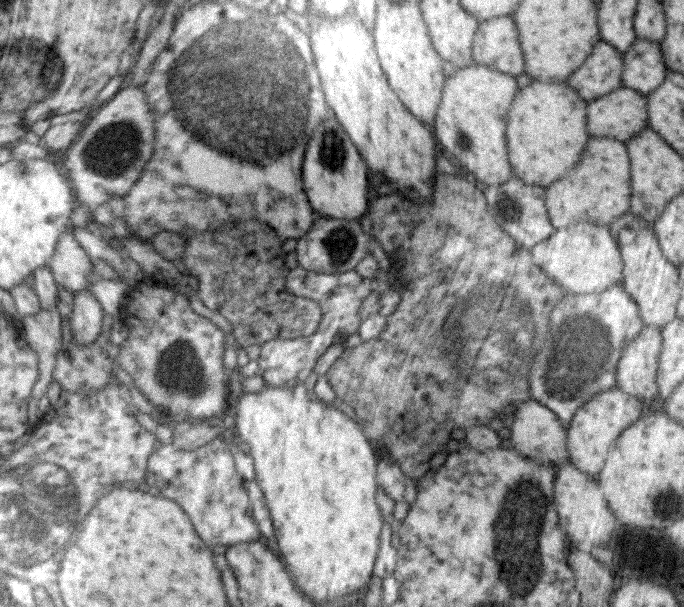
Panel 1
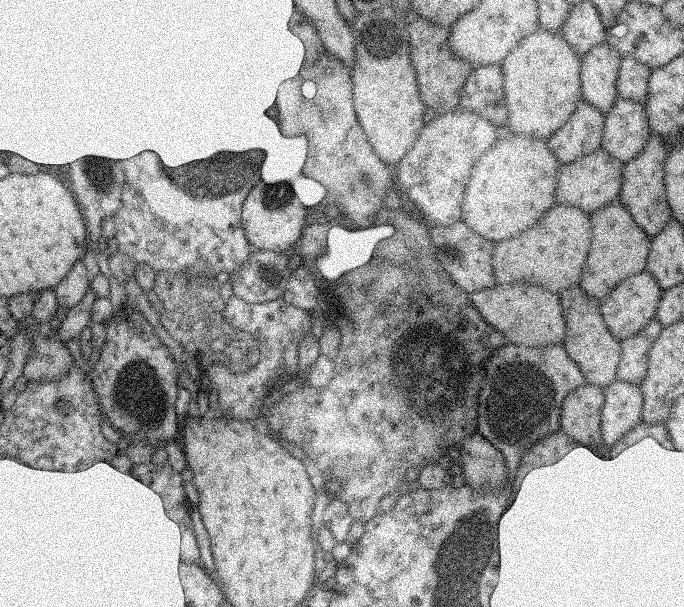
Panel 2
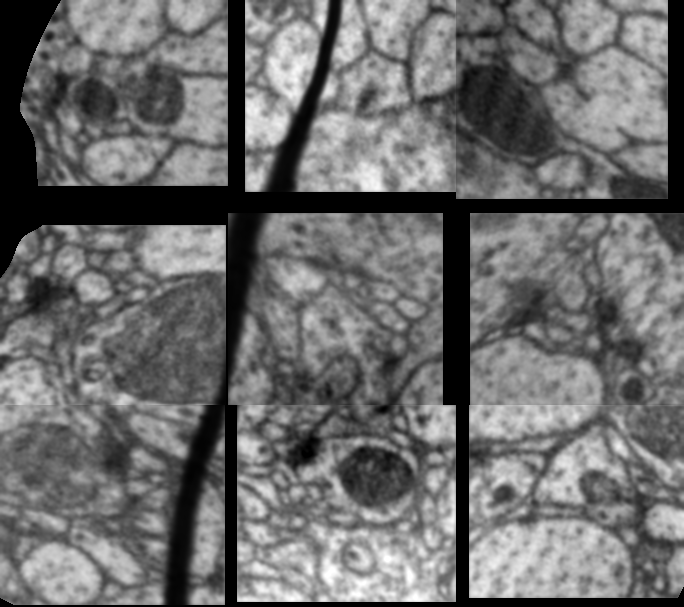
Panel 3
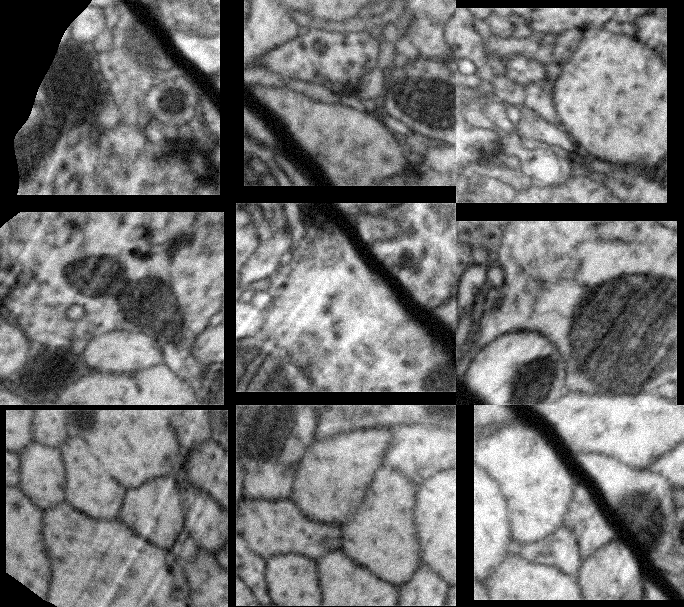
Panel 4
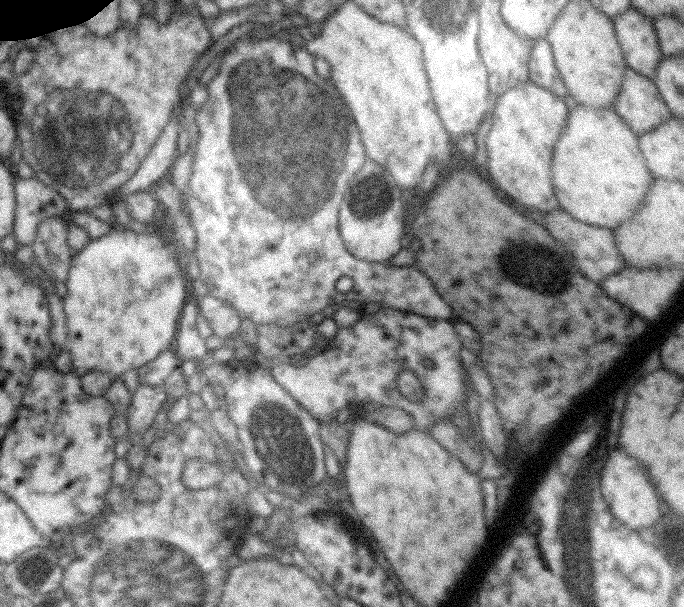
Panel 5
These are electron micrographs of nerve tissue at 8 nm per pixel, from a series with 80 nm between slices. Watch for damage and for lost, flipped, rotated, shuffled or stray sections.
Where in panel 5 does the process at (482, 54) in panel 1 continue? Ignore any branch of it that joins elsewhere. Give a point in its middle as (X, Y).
(542, 68)

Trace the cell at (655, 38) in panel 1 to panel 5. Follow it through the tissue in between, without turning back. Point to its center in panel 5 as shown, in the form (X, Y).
(674, 36)

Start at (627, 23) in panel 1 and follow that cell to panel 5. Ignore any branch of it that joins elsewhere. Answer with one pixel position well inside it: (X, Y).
(635, 31)

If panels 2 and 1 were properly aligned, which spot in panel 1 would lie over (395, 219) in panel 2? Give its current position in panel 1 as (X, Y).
(450, 181)

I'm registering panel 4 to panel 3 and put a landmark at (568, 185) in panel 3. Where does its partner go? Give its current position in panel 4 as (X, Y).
(213, 330)

